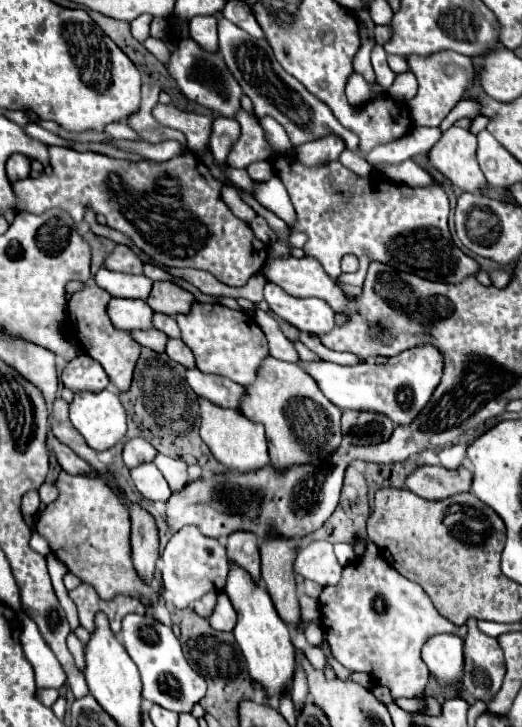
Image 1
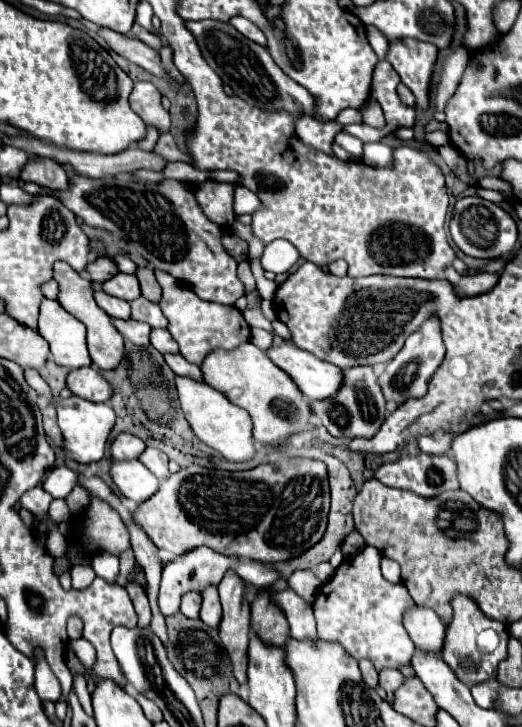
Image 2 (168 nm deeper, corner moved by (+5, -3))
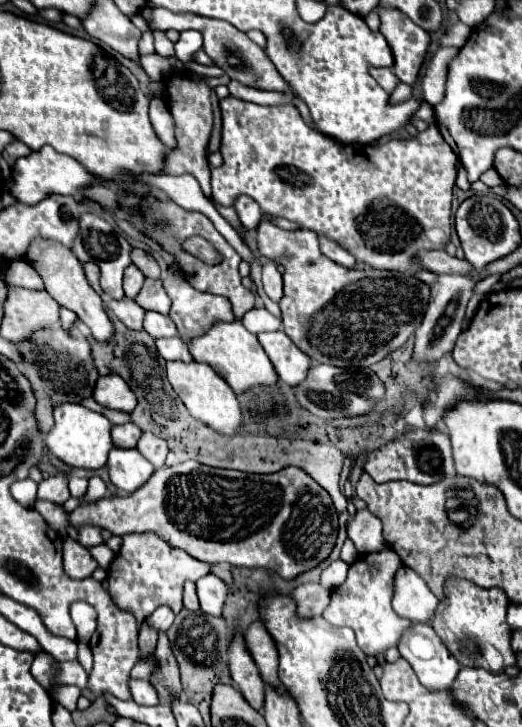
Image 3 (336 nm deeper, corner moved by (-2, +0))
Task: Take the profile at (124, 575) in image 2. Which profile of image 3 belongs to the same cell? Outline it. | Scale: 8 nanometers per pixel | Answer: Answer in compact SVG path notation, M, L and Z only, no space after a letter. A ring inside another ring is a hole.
M126 534L122 538L122 550L114 556L108 568L108 592L114 602L120 608L130 610L138 618L138 622L150 616L162 604L170 606L178 614L182 610L184 580L196 582L212 570L210 564L188 556L180 548L168 546L156 534Z

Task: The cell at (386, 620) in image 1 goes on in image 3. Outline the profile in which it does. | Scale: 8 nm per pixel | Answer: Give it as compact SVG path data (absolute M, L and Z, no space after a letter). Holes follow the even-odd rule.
M386 548L384 552L364 554L350 566L346 582L332 590L332 600L324 610L324 618L332 626L348 626L354 630L358 646L366 656L384 656L388 648L400 644L400 636L412 626L408 620L400 618L392 608L394 574L400 566L400 556L396 556L392 548Z

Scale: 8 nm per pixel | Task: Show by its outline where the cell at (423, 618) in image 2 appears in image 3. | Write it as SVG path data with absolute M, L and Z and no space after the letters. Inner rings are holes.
M400 566L394 578L394 610L416 624L432 624L438 608L438 598L430 592L424 580L408 566Z

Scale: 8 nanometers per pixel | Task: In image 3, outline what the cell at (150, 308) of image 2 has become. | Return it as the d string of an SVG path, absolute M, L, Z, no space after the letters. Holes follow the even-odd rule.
M146 278L140 294L134 300L144 310L154 310L154 312L160 312L160 314L168 314L168 310L170 310L170 298L162 288L162 280Z

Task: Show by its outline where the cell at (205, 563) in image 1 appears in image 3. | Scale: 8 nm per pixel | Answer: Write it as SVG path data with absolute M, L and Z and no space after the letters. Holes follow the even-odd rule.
M160 606L156 608L156 612L152 612L152 616L148 618L148 624L156 626L158 630L168 630L174 622L174 612L168 606Z

